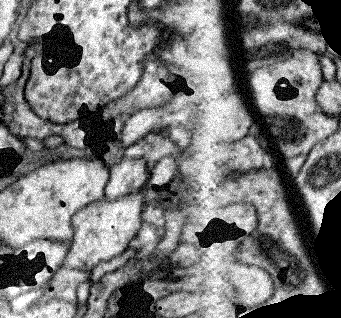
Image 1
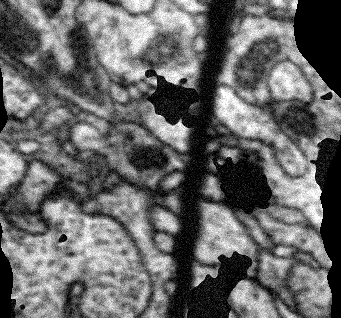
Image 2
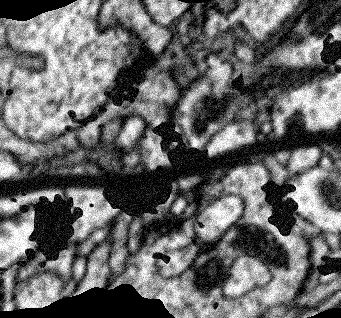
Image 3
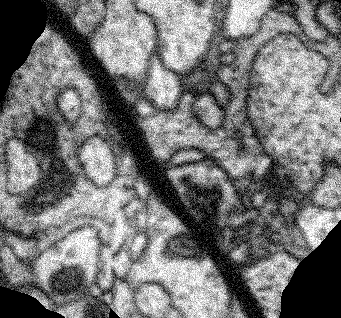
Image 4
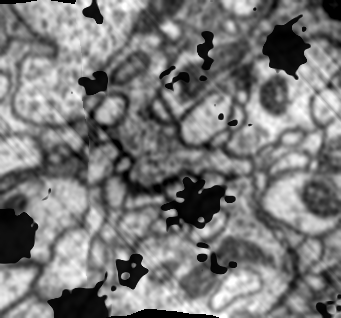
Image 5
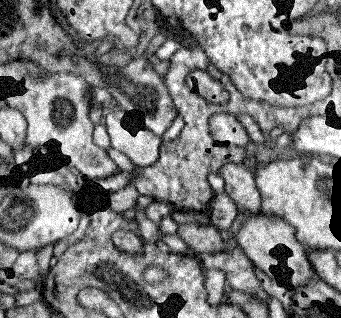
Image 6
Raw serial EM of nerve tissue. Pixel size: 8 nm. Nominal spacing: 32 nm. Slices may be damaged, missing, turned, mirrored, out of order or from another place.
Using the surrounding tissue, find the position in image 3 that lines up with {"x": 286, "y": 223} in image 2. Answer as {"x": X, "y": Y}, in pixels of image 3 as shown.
{"x": 108, "y": 261}

